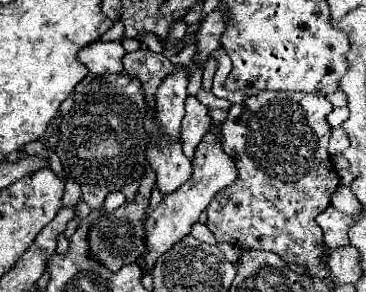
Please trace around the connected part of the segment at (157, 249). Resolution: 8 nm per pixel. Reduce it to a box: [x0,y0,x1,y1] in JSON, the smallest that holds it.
[144,134,236,272]

